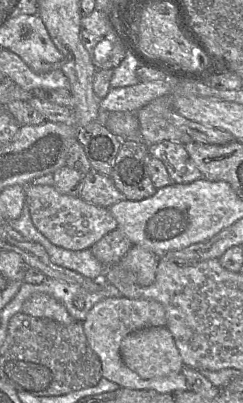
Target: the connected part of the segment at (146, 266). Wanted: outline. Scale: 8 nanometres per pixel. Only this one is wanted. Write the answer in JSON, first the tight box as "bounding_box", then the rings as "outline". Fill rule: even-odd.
{"bounding_box":[105,246,160,288],"outline":[[[132,246],[118,264],[107,270],[105,283],[116,288],[121,284],[149,286],[155,281],[160,256],[141,246]]]}

